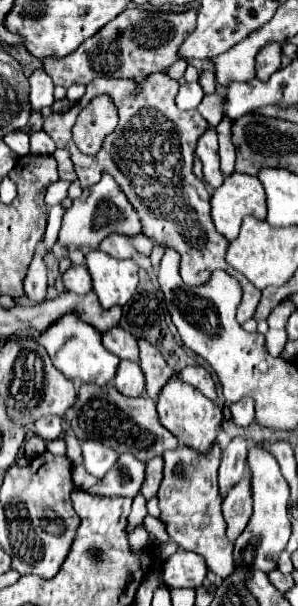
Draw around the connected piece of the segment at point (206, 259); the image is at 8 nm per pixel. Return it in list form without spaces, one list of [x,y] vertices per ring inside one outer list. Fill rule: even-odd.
[[[155,72],[143,80],[97,78],[87,86],[85,96],[69,112],[51,114],[45,118],[43,130],[55,140],[57,148],[65,148],[71,154],[81,188],[99,182],[101,172],[109,172],[117,180],[117,184],[123,188],[139,212],[139,218],[143,220],[143,232],[155,238],[157,244],[165,244],[169,248],[173,246],[181,254],[181,278],[187,286],[205,284],[217,269],[233,274],[243,290],[243,298],[237,308],[237,322],[243,324],[245,320],[253,318],[261,300],[261,290],[257,290],[247,278],[237,276],[235,270],[225,262],[225,250],[229,242],[213,226],[209,214],[211,194],[205,188],[205,182],[197,180],[191,172],[195,140],[199,138],[199,132],[207,128],[207,122],[197,110],[177,110],[177,88],[179,84],[169,78],[167,72]],[[121,86],[125,86],[125,92],[121,92]],[[99,94],[109,94],[113,98],[119,110],[119,124],[115,132],[105,138],[101,150],[89,156],[75,146],[71,138],[71,124],[75,120],[75,114],[79,114],[83,106]]]

